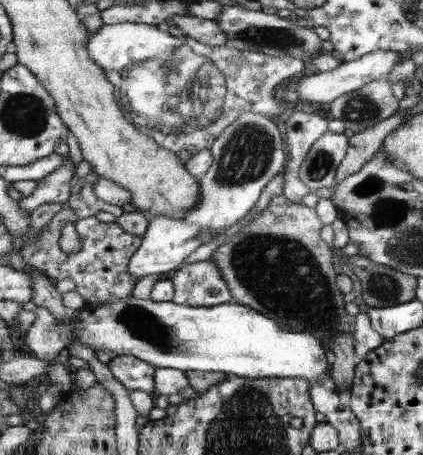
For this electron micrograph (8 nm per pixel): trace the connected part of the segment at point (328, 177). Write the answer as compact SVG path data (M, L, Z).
M326 131L310 147L305 161L300 165L300 180L312 192L330 187L335 182L336 169L344 160L349 146L349 138L344 133Z

